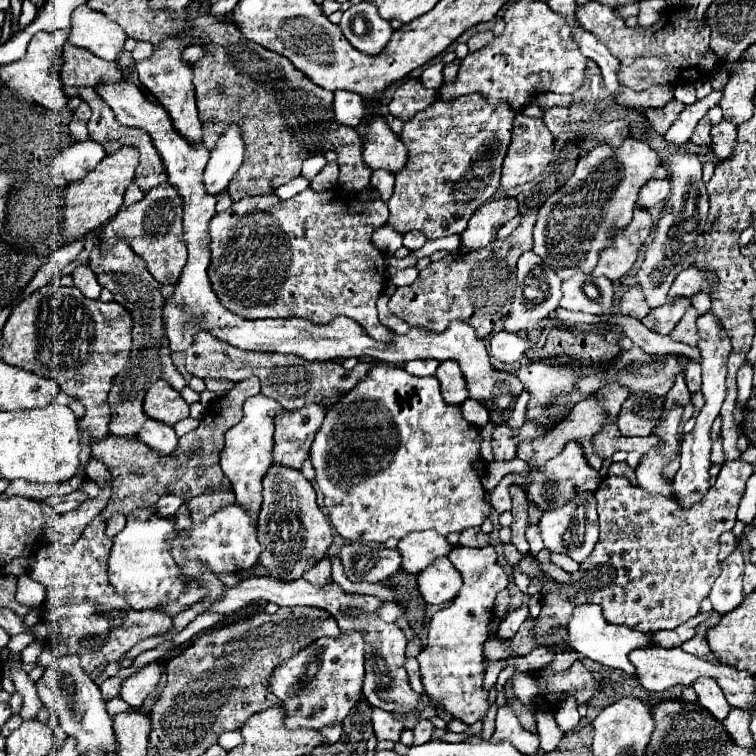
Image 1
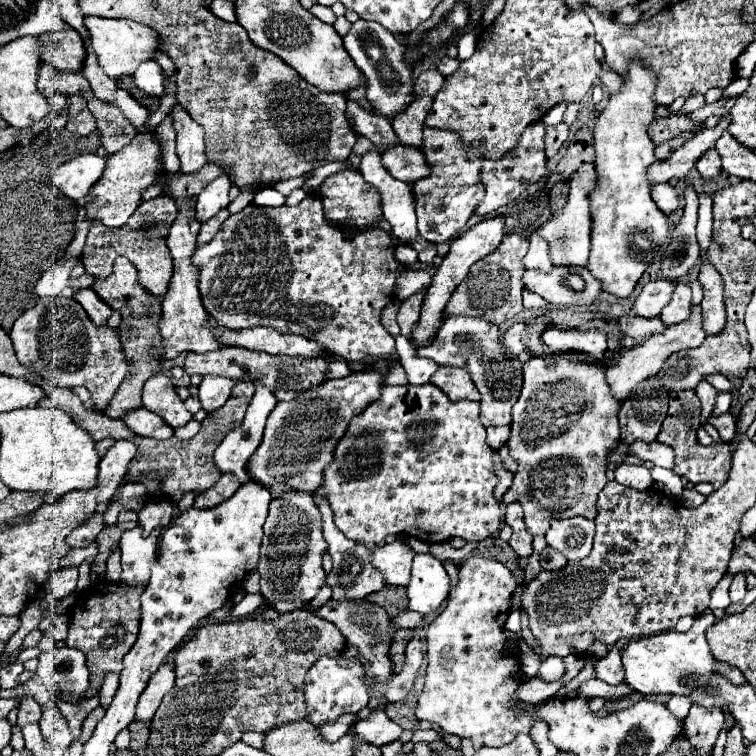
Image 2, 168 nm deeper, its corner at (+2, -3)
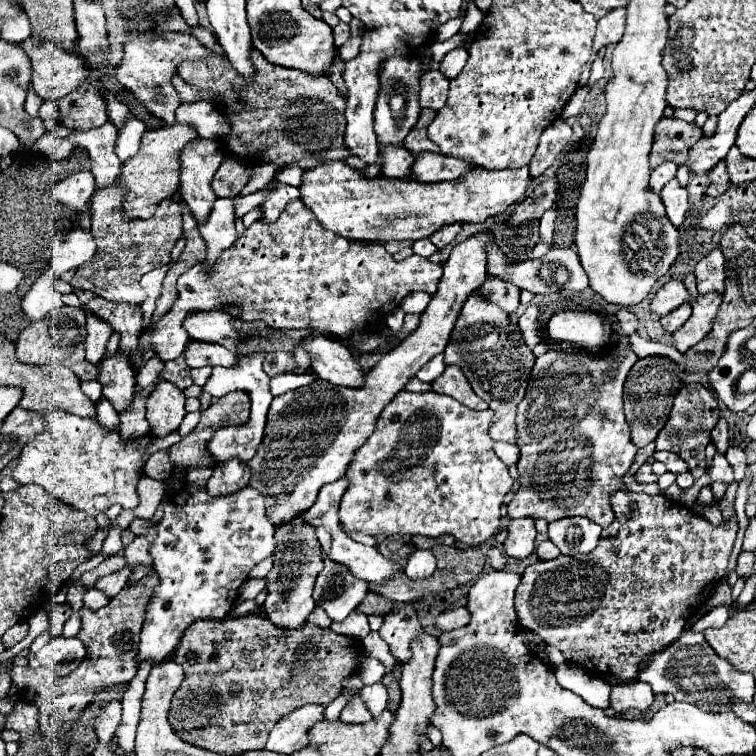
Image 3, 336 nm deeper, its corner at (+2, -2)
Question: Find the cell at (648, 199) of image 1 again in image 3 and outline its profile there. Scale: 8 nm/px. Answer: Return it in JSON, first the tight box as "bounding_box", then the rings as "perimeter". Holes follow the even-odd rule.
{"bounding_box":[661,179,689,227],"perimeter":[[[671,179],[663,189],[661,189],[661,201],[667,209],[667,217],[671,219],[671,223],[675,227],[681,227],[683,219],[685,219],[685,213],[689,209],[687,205],[687,189],[679,185],[677,179]]]}

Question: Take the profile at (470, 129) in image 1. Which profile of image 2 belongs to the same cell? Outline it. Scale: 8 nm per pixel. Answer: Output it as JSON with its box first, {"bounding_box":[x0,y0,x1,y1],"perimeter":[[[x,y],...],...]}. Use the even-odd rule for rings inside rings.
{"bounding_box":[413,128,485,244],"perimeter":[[[423,128],[423,152],[427,162],[433,168],[433,174],[425,180],[415,182],[413,194],[417,196],[415,208],[417,208],[417,230],[419,234],[433,244],[441,244],[457,236],[467,220],[471,218],[473,210],[485,196],[485,188],[479,182],[479,170],[481,170],[481,158],[475,150],[461,144],[459,136],[449,130],[437,130],[437,128]]]}

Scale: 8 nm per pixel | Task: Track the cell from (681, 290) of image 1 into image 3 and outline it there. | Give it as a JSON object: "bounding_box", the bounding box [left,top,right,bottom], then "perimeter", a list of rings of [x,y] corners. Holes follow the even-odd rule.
{"bounding_box":[661,303,691,333],"perimeter":[[[683,303],[677,309],[673,309],[671,313],[667,313],[665,317],[661,317],[661,325],[667,333],[673,333],[677,331],[677,327],[681,327],[689,319],[689,315],[691,315],[691,305]]]}

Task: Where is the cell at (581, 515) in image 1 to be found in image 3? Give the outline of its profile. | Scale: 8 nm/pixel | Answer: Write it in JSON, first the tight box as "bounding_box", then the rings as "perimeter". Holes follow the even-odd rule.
{"bounding_box":[549,517,601,557],"perimeter":[[[565,517],[549,523],[549,539],[563,555],[575,557],[597,547],[601,527],[583,517]]]}

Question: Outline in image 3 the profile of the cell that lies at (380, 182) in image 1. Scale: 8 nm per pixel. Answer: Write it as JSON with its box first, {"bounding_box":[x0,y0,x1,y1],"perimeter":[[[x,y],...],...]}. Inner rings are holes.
{"bounding_box":[277,167,303,187],"perimeter":[[[285,167],[285,171],[277,171],[277,181],[293,187],[301,187],[303,183],[303,171],[299,167]]]}

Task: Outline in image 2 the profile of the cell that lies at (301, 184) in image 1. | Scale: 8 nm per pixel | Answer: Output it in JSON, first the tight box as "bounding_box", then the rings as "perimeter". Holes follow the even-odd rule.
{"bounding_box":[253,188,285,206],"perimeter":[[[263,188],[253,198],[253,204],[257,204],[257,206],[283,206],[283,202],[285,202],[285,196],[273,188]]]}

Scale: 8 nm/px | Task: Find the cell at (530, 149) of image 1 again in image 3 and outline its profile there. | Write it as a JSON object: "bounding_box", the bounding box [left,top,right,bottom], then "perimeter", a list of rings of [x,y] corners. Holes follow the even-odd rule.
{"bounding_box":[299,161,531,241],"perimeter":[[[345,161],[323,163],[321,167],[313,167],[313,171],[305,171],[303,185],[299,189],[301,199],[309,209],[313,209],[325,229],[355,241],[417,241],[429,237],[437,227],[447,223],[483,223],[487,217],[499,215],[509,205],[517,203],[531,183],[529,167],[501,171],[473,167],[465,175],[441,183],[389,177],[367,179],[361,173],[363,171],[349,167]]]}

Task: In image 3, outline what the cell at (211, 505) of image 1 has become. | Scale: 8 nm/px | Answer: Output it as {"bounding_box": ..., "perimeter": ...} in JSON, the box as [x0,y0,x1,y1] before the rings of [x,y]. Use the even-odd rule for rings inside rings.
{"bounding_box":[207,458,249,497],"perimeter":[[[237,458],[217,463],[213,467],[213,475],[207,481],[207,493],[211,497],[229,495],[243,489],[249,483],[249,469],[247,465]]]}

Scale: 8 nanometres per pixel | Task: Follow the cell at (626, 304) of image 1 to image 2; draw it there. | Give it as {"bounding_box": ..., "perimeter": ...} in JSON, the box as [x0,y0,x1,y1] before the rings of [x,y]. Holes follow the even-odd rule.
{"bounding_box":[635,280,675,318],"perimeter":[[[651,280],[643,286],[643,292],[635,298],[635,314],[641,318],[657,318],[665,304],[669,304],[673,296],[675,282],[671,280]]]}

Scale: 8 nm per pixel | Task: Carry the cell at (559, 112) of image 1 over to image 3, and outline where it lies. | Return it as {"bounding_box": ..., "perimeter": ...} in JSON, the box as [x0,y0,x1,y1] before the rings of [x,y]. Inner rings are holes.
{"bounding_box":[529,119,571,177],"perimeter":[[[555,119],[541,135],[537,151],[529,163],[531,177],[539,177],[551,163],[557,159],[557,155],[563,151],[563,147],[571,139],[571,127],[563,119]]]}

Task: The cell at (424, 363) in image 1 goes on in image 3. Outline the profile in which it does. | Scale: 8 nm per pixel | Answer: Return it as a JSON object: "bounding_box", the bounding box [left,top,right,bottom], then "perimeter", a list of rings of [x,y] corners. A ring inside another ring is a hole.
{"bounding_box":[417,355,445,383],"perimeter":[[[437,355],[433,357],[429,363],[425,363],[419,373],[417,373],[417,379],[423,381],[423,383],[431,383],[433,379],[437,379],[441,373],[445,371],[445,363],[443,363],[443,355]]]}

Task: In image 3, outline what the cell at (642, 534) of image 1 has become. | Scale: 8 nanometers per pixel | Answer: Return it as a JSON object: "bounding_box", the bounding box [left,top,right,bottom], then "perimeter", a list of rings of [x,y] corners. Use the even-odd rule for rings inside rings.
{"bounding_box":[515,491,739,681],"perimeter":[[[613,491],[609,495],[609,499],[611,499],[615,519],[613,519],[613,523],[609,527],[603,529],[603,533],[599,537],[599,545],[589,555],[585,555],[585,561],[579,561],[575,557],[567,557],[567,555],[559,555],[553,561],[537,561],[533,565],[527,565],[527,569],[525,569],[523,577],[521,577],[521,583],[519,583],[517,591],[515,591],[515,611],[517,611],[519,623],[523,627],[537,633],[547,645],[557,647],[567,661],[577,663],[577,665],[581,665],[581,667],[585,667],[585,669],[589,669],[593,673],[599,673],[599,675],[609,673],[609,675],[615,675],[619,681],[631,681],[631,679],[637,679],[637,671],[639,671],[641,663],[653,651],[665,649],[665,645],[673,643],[685,631],[689,617],[693,613],[697,613],[707,603],[713,587],[725,577],[727,563],[729,563],[729,557],[731,557],[733,543],[737,539],[739,525],[737,525],[737,517],[731,517],[729,521],[723,521],[721,525],[713,525],[707,519],[703,519],[701,515],[695,515],[695,511],[689,509],[687,505],[671,501],[671,499],[663,497],[663,495],[651,497],[651,495],[633,493],[633,491]]]}

